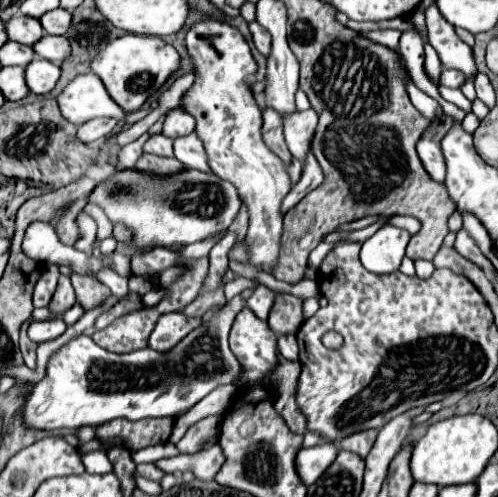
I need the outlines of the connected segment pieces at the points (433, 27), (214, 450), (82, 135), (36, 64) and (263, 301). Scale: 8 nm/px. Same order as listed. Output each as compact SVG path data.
M436 5L426 9L426 25L428 25L428 41L440 55L440 61L446 69L458 69L468 79L476 77L476 63L472 57L472 49L462 43L456 35L454 27L440 15Z
M212 445L200 453L194 455L176 455L170 459L158 459L154 465L164 471L164 473L174 473L174 471L192 471L198 479L210 481L214 479L214 475L220 471L220 467L224 465L226 457L220 449L220 445Z
M92 119L92 121L86 121L84 125L78 127L78 139L82 143L92 143L100 137L106 137L112 133L116 121L114 119Z
M32 59L26 67L26 85L32 93L48 93L60 77L60 67L54 63L44 63L44 59Z
M260 285L260 289L252 293L252 313L258 315L260 319L268 319L272 303L274 303L274 291L270 291L268 287Z

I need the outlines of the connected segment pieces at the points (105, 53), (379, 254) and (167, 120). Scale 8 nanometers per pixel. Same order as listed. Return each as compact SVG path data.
M126 33L120 39L114 39L102 51L98 51L90 61L92 73L100 77L108 95L126 113L138 111L144 105L146 97L158 91L178 67L180 67L180 57L172 45L166 45L160 37L148 37L148 35L144 37L144 35L132 35L132 33Z
M386 223L370 239L362 243L360 261L372 273L398 271L408 241L410 233L406 229Z
M172 109L166 113L164 117L164 127L162 127L162 133L170 139L176 139L176 137L184 137L184 135L190 135L194 131L194 119L192 115L188 115L186 111L182 109Z

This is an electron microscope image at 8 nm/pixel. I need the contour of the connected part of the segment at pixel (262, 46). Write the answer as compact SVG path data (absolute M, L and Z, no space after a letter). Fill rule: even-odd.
M252 21L252 23L250 23L250 33L252 33L252 39L254 39L256 49L258 49L264 57L268 57L268 55L270 55L270 43L272 43L268 31L264 31L264 27L260 27L256 21Z

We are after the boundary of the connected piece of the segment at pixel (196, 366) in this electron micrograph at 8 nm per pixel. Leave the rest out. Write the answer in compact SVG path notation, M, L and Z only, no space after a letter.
M236 295L216 315L188 333L172 351L160 353L150 347L132 353L110 353L80 335L62 345L50 359L50 371L38 381L24 401L24 421L28 427L54 431L74 429L82 425L102 425L118 417L130 421L146 417L176 419L218 385L236 383L242 375L242 365L228 345L228 335L236 315L246 307L246 301Z

